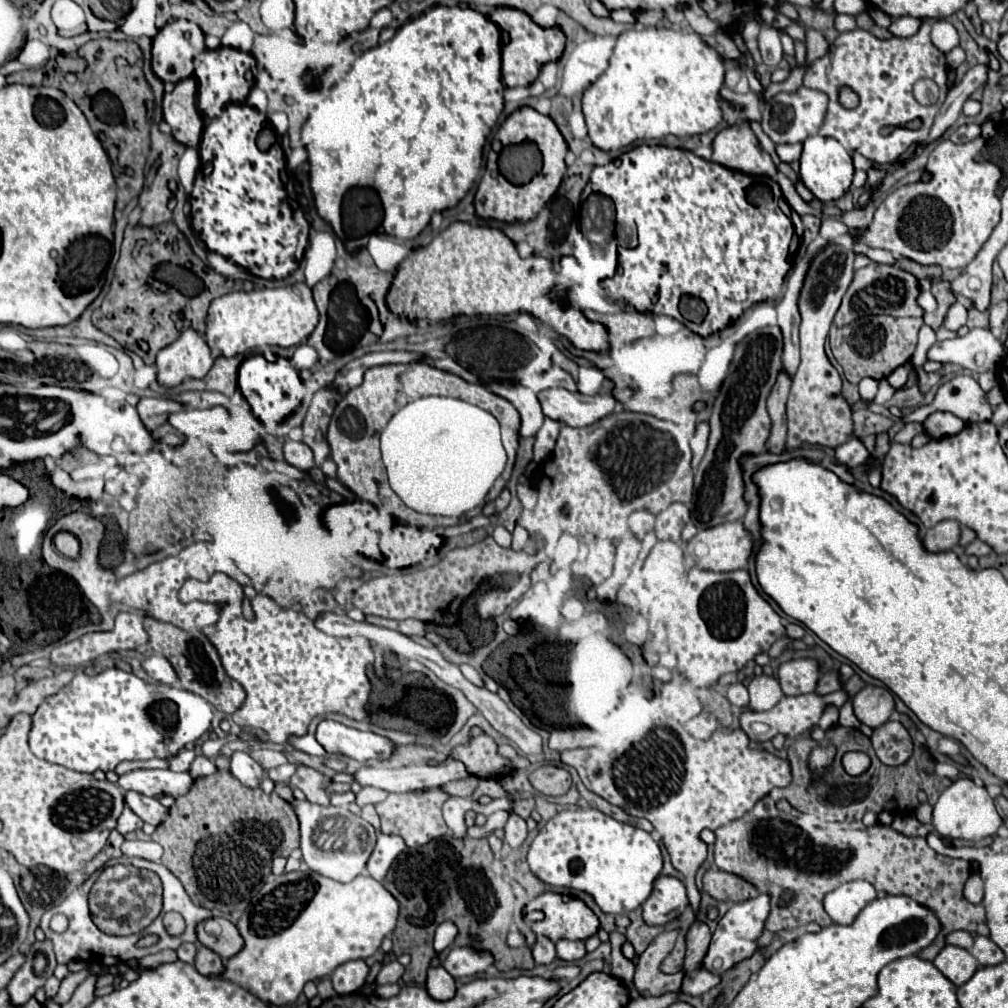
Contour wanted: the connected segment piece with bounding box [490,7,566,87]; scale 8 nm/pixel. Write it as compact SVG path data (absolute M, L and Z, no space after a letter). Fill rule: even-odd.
M500 7L494 13L490 13L490 19L504 31L510 35L510 43L504 45L502 49L502 75L508 87L528 87L534 83L534 79L538 77L542 65L550 63L550 61L558 61L562 57L564 51L564 31L554 25L554 27L540 27L532 21L530 15L518 11L518 9L510 9L510 7Z

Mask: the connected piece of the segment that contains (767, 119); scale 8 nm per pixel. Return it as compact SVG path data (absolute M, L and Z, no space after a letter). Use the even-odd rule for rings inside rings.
M802 85L794 93L778 93L772 99L766 101L766 105L762 107L762 129L774 143L802 143L806 137L818 133L818 129L820 129L820 125L822 125L822 121L826 117L826 109L828 109L828 95Z

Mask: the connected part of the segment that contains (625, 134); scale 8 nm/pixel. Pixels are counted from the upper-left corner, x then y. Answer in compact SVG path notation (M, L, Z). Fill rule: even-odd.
M646 27L642 31L630 29L626 33L622 33L616 41L614 53L610 57L610 67L584 91L584 99L582 99L582 111L586 117L586 125L588 125L588 137L590 141L602 149L602 151L614 151L620 149L624 145L630 145L636 139L662 139L666 135L676 135L676 137L684 137L684 135L700 135L706 133L710 129L714 129L720 121L722 121L722 109L720 109L720 89L724 85L724 59L718 53L716 47L708 45L698 33L694 31L686 31L686 29L670 29L670 27Z

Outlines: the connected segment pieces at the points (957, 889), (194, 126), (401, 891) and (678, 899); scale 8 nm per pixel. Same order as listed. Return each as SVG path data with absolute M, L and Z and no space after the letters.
M770 797L758 803L762 805L760 811L754 807L744 819L714 831L714 863L718 869L740 875L762 893L772 895L772 909L766 919L768 931L778 933L780 929L806 927L810 921L816 921L820 927L830 925L832 919L822 907L824 895L842 883L864 879L888 895L912 897L938 915L944 929L930 947L918 953L920 959L934 961L946 945L944 937L952 931L964 929L988 935L984 907L972 905L962 895L964 883L970 877L968 861L940 855L930 849L924 837L906 837L886 825L860 831L826 829L824 833L824 829L800 827L798 819L780 811Z
M190 77L186 81L180 81L174 85L170 93L164 95L164 121L172 127L172 137L186 145L186 147L196 147L202 137L202 117L196 107L196 79Z
M452 835L434 839L428 845L418 847L418 849L406 849L404 853L400 853L396 857L396 861L392 863L392 867L384 879L384 887L400 903L400 917L398 917L398 925L394 929L394 949L392 951L396 955L408 953L412 957L410 965L406 967L406 973L402 975L404 983L408 983L408 985L424 985L426 983L426 969L430 967L430 961L434 957L432 937L434 937L436 927L444 921L454 921L458 925L460 933L458 933L456 945L470 947L470 945L474 945L470 935L480 935L482 943L474 945L474 947L482 947L484 951L492 953L494 967L498 971L510 971L514 967L518 967L518 969L532 969L534 967L534 959L530 955L526 955L526 951L528 951L526 947L512 949L506 945L506 935L512 925L512 913L514 913L514 893L512 893L510 883L506 883L492 871L492 859L494 859L494 855L492 855L486 839L470 839L470 837L454 839Z
M660 875L654 881L650 897L642 905L642 913L648 925L666 925L674 917L678 917L686 907L688 895L684 883L676 877Z

